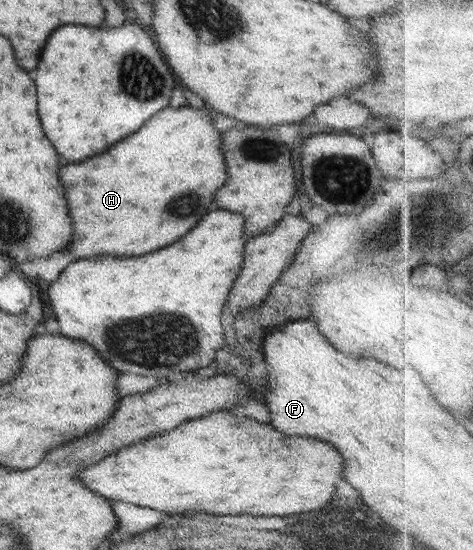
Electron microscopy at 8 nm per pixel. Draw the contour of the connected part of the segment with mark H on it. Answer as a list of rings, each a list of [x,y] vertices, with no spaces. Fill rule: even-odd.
[[[165,108],[155,114],[141,130],[111,146],[107,152],[87,162],[67,164],[59,170],[61,184],[73,220],[71,244],[63,250],[75,260],[95,256],[141,256],[161,246],[169,246],[185,236],[213,202],[213,194],[227,180],[221,152],[221,132],[213,124],[218,116],[209,116],[197,108]]]

